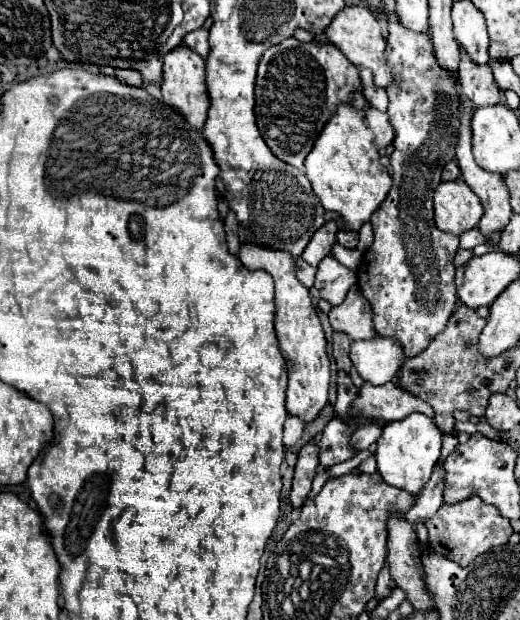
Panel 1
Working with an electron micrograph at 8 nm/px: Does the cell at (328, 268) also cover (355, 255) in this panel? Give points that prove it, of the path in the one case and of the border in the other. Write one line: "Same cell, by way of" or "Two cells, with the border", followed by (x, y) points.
Two cells, with the border (332, 253), (333, 256), (341, 264), (343, 264), (343, 266), (346, 266), (347, 268), (350, 268), (351, 270), (355, 271)

